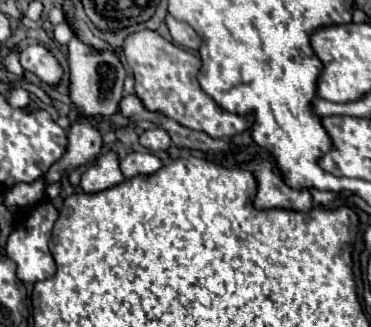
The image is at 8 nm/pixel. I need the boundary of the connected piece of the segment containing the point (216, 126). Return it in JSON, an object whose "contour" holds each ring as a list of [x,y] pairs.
{"contour":[[[144,29],[140,33],[132,33],[126,39],[124,55],[136,79],[134,91],[150,111],[160,111],[170,119],[178,121],[180,125],[194,131],[204,131],[214,139],[224,139],[224,137],[230,139],[232,135],[238,135],[252,125],[250,115],[242,117],[228,113],[222,107],[218,109],[218,103],[214,103],[214,99],[210,99],[198,85],[196,75],[200,71],[200,57],[182,47],[172,45],[156,31]]]}

